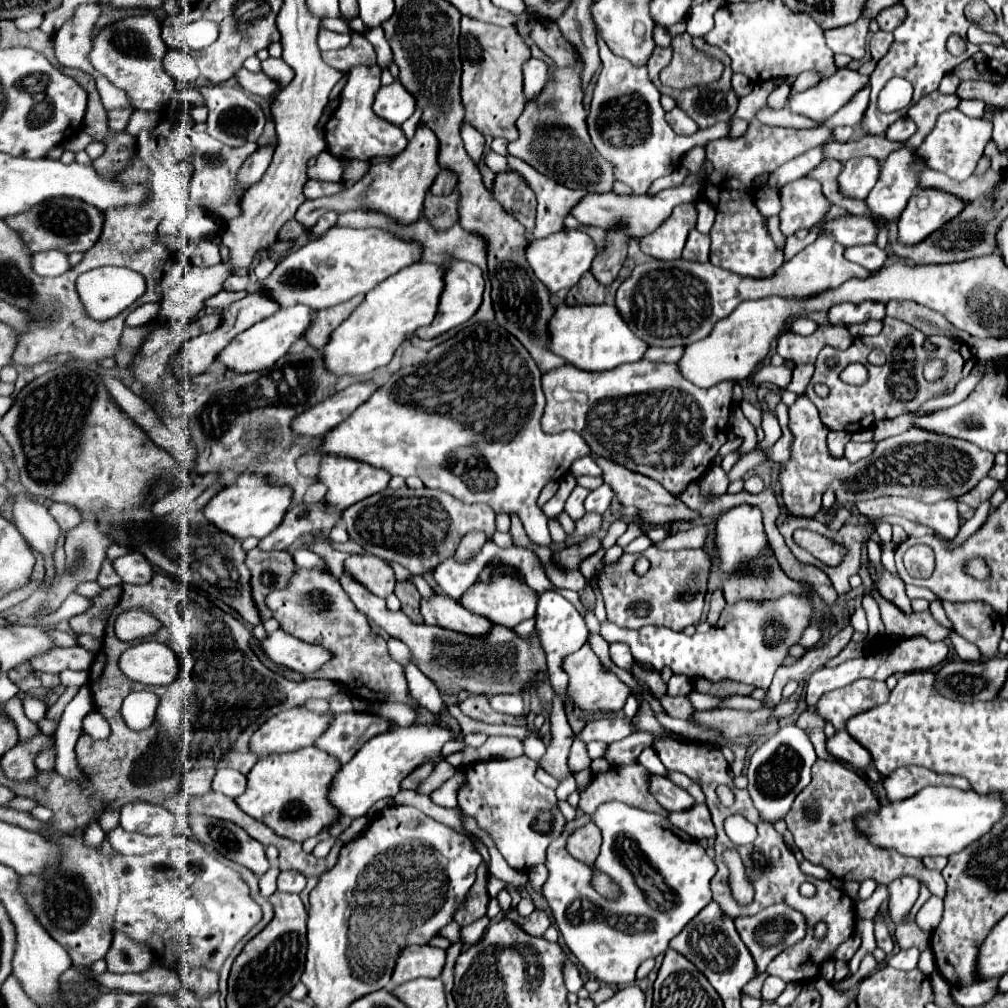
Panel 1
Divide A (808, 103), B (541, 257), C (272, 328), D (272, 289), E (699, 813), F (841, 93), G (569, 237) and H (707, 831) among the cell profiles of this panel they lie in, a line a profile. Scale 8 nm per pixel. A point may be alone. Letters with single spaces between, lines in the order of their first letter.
A F
B G
C
D
E H

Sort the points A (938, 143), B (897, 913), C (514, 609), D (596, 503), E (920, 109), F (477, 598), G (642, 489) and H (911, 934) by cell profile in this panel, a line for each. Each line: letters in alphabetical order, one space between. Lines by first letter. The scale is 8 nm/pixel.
A
B
C F
D
E
G
H

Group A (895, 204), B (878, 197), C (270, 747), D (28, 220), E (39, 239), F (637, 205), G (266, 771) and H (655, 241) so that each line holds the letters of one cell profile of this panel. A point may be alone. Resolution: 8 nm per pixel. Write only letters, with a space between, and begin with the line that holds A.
A B
C
D E
F
G
H

